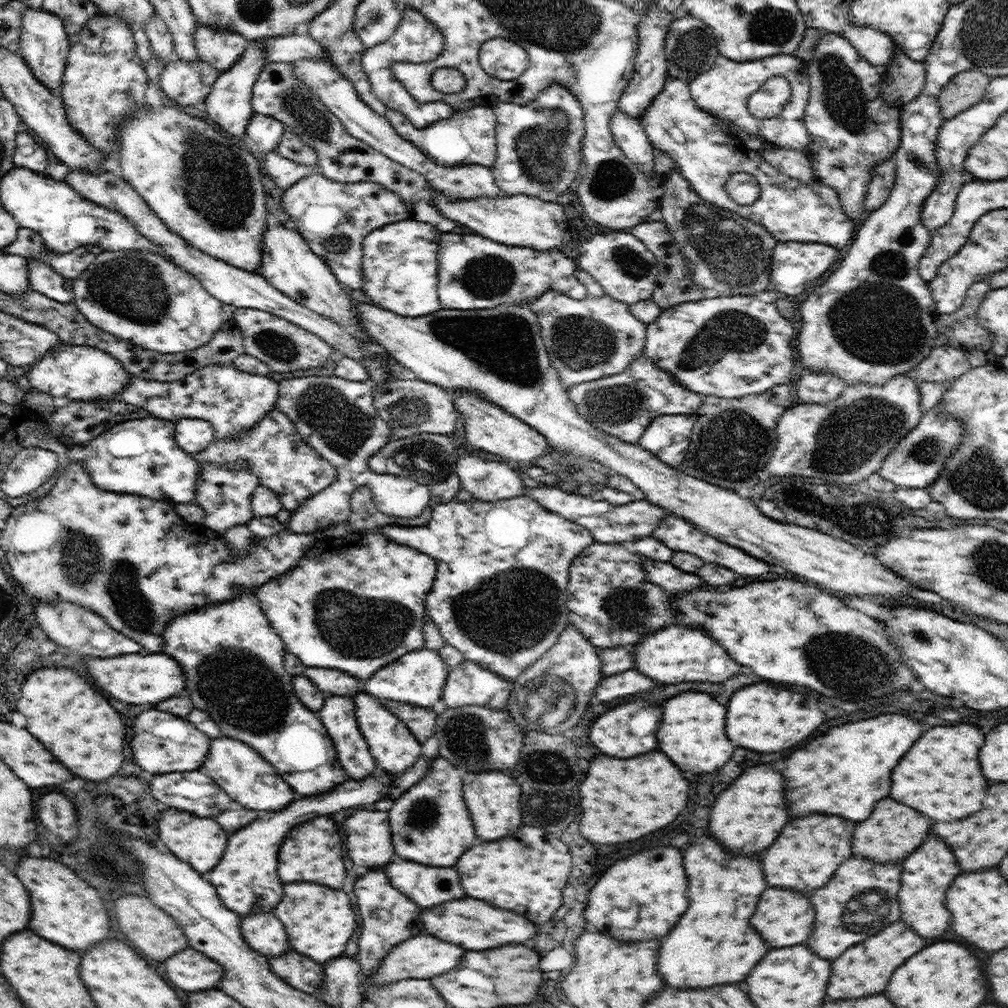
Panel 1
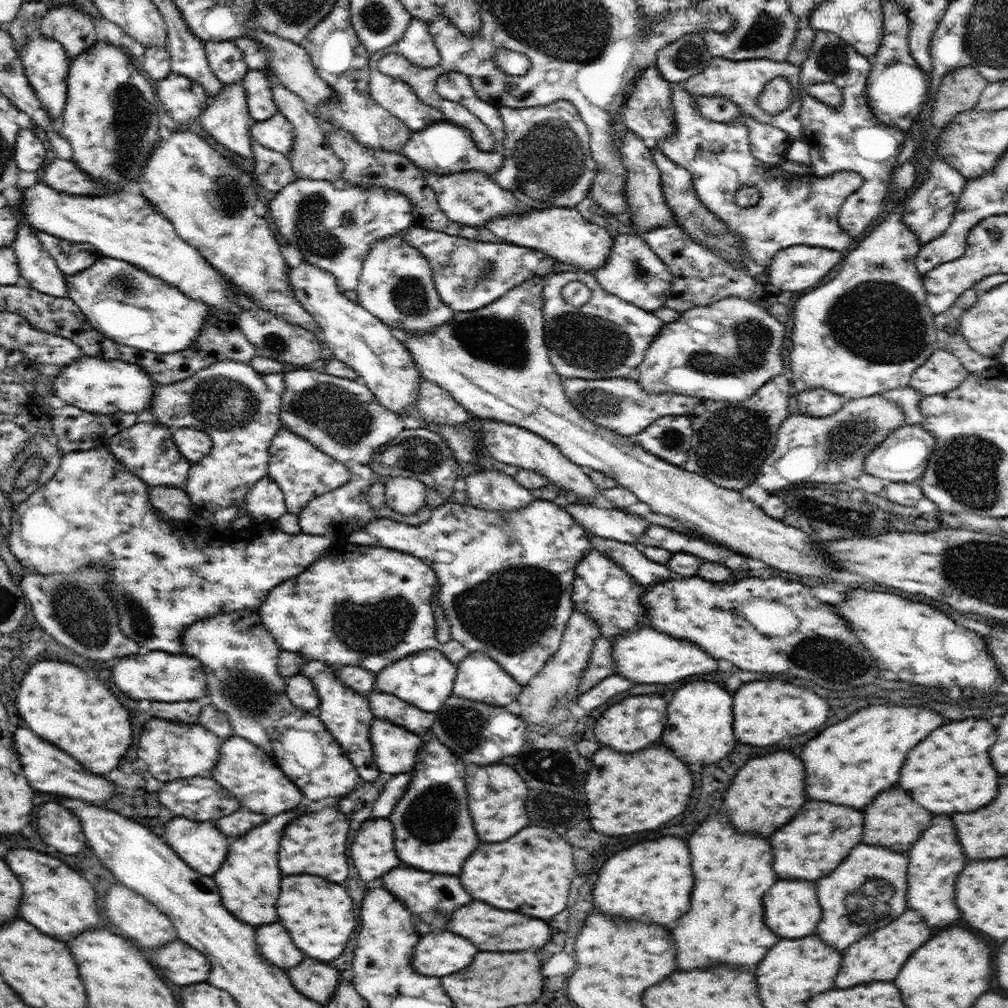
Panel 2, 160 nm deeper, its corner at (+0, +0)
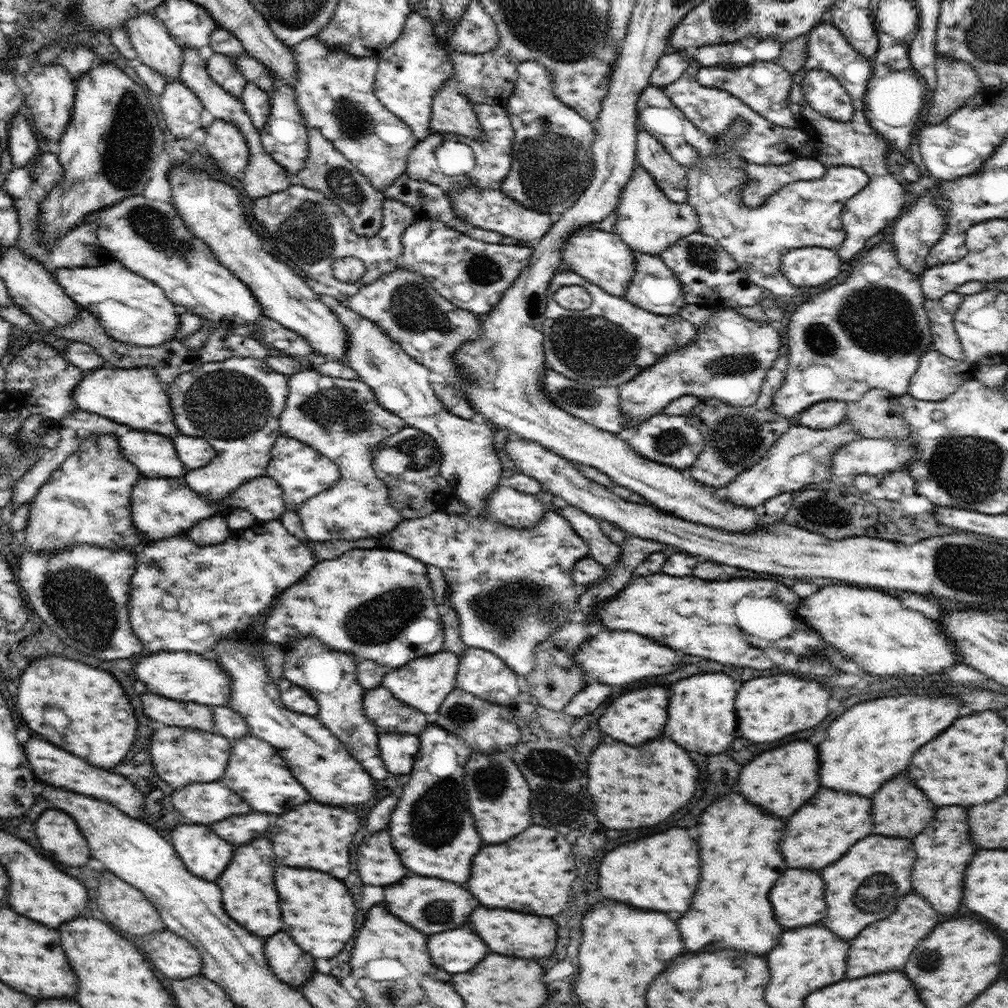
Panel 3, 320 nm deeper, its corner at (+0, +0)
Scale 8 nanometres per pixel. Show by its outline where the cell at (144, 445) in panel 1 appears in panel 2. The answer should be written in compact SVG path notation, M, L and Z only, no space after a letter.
M138 422L115 434L106 444L110 454L118 459L127 471L140 477L149 487L169 486L185 490L191 462L180 455L173 441L172 428L158 423Z

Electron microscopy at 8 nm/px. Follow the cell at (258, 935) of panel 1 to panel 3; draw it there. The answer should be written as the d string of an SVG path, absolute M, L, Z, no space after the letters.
M278 932L266 940L265 955L272 972L282 982L296 988L306 984L317 971L314 967L314 957L311 961L304 962L304 968L302 962L298 966L296 960L300 956L306 956L306 952L302 952L286 932Z

